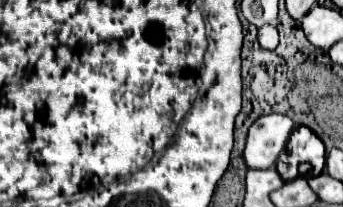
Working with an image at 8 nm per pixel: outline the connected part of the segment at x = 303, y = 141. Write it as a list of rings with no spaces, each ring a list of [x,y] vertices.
[[[298,126],[292,132],[284,152],[278,158],[276,170],[282,176],[282,180],[296,178],[300,162],[312,164],[314,176],[318,176],[322,172],[324,162],[326,162],[326,150],[324,150],[322,140],[306,126]]]

